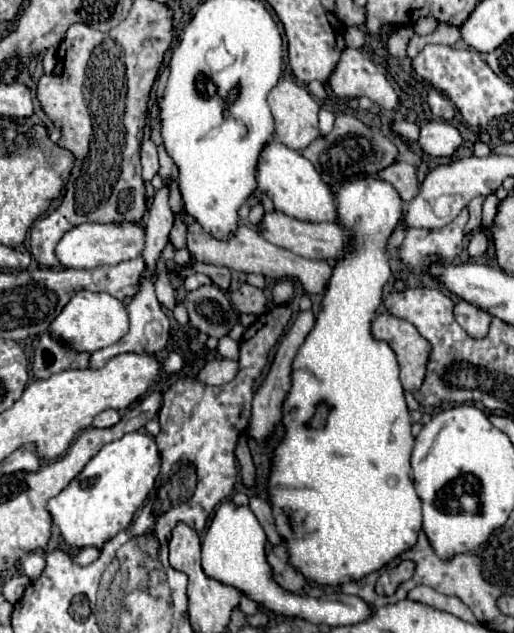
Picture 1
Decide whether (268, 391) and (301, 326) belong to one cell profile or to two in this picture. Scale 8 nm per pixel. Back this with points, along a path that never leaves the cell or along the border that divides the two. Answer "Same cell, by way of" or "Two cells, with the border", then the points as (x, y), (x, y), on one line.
Same cell, by way of (279, 358)

